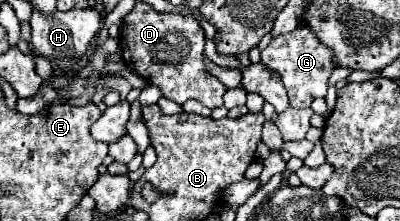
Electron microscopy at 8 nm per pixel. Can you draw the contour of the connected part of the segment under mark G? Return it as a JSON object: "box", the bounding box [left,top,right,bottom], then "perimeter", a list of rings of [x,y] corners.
{"box":[262,25,336,109],"perimeter":[[[300,25],[296,31],[288,35],[278,35],[270,41],[270,45],[262,51],[262,63],[282,77],[282,83],[288,89],[290,105],[296,109],[310,107],[310,103],[316,97],[326,97],[328,91],[328,79],[336,67],[332,61],[333,51],[331,48],[320,43],[316,35],[312,35],[312,29],[308,25]]]}

